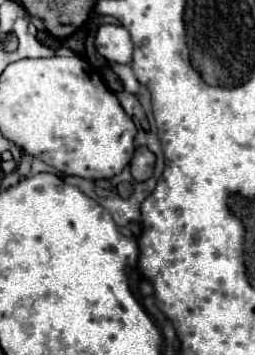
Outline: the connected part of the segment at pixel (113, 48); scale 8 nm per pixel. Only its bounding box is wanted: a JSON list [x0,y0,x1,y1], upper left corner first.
[95,24,133,64]

